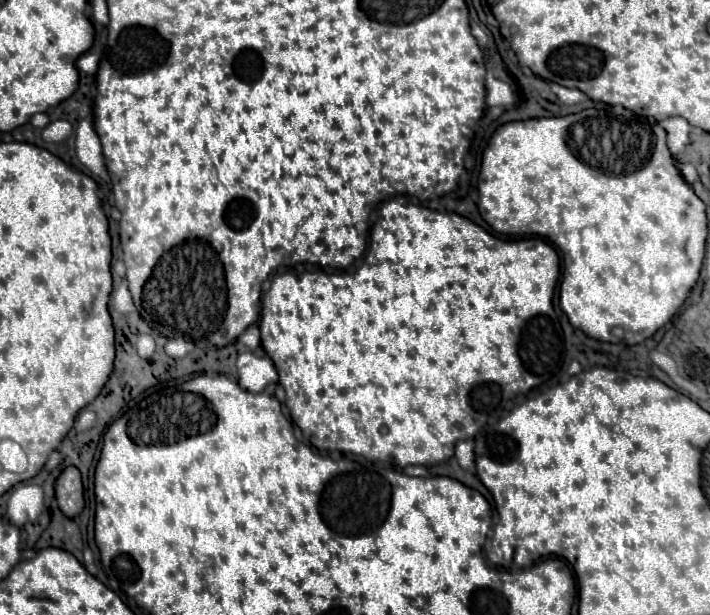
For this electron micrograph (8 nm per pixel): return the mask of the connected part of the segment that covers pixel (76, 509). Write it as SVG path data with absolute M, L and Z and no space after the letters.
M67 467L55 481L55 499L67 517L75 517L85 507L83 483L77 467Z

